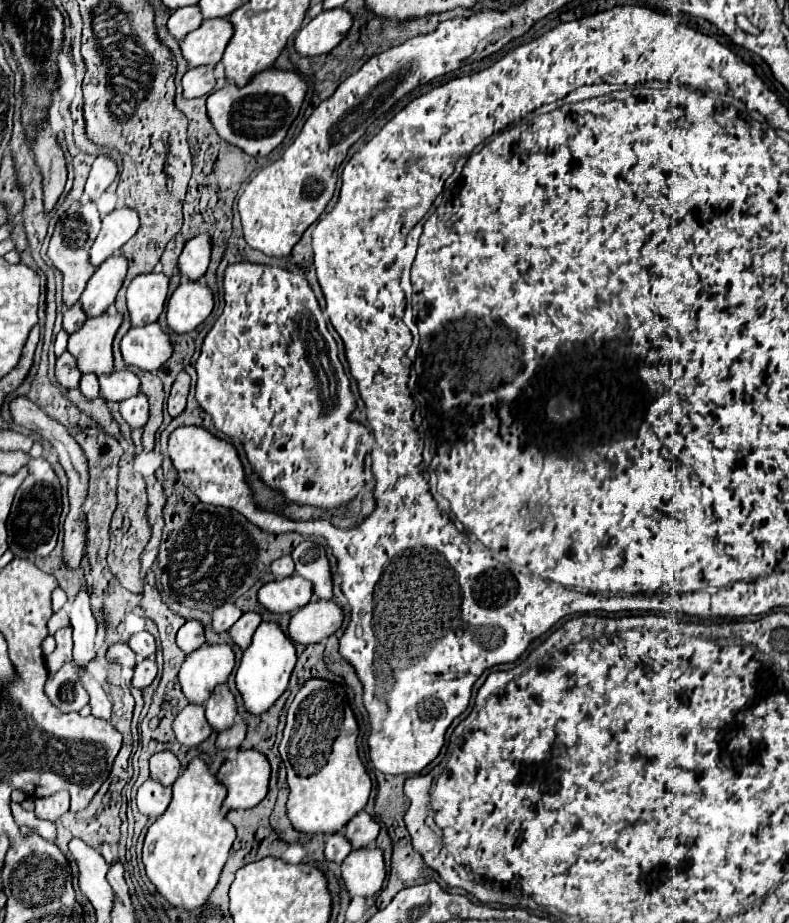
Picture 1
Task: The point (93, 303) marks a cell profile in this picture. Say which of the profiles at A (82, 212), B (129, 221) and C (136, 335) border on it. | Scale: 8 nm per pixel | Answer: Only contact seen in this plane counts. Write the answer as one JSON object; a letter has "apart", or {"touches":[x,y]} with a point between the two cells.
{"A":{"touches":[85,284]},"B":{"touches":[107,258]},"C":"apart"}

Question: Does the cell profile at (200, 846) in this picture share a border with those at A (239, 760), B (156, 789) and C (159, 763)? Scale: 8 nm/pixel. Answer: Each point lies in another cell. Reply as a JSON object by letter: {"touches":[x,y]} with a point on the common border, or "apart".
{"A":{"touches":[224,797]},"B":{"touches":[168,803]},"C":{"touches":[177,778]}}

